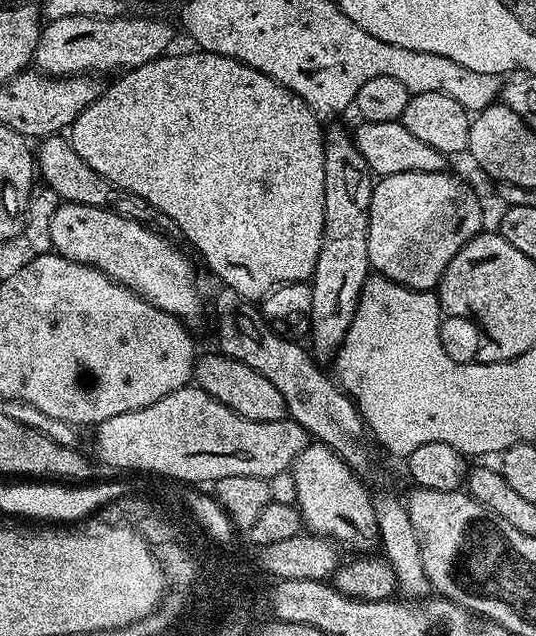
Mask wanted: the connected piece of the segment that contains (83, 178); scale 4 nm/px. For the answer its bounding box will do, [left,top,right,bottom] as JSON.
[37,134,160,225]

